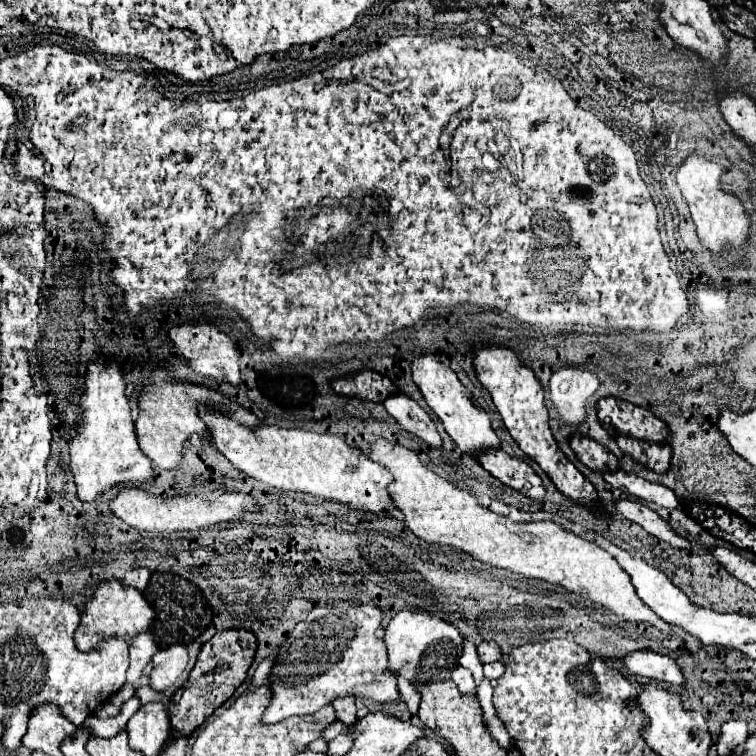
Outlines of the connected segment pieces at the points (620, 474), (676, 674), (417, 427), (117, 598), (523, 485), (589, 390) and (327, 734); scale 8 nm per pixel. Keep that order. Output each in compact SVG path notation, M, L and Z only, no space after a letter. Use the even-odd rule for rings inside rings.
M623 468L611 472L611 474L603 474L603 478L613 486L613 488L619 488L627 494L633 494L641 500L647 500L647 502L653 502L657 506L663 506L663 508L677 508L679 506L679 498L675 496L673 490L661 486L661 484L655 484L655 482L649 482L649 480L643 480L635 474L629 474L625 472Z
M633 652L621 658L621 664L629 674L635 674L635 676L653 678L653 680L667 682L673 686L685 684L679 664L673 658L657 654L657 652Z
M393 394L391 398L383 400L383 406L407 432L423 438L429 442L429 446L441 446L441 436L435 428L435 422L415 400L405 394Z
M119 580L99 582L93 596L85 602L81 624L75 632L75 644L79 650L87 652L93 646L97 646L103 638L111 638L111 636L123 638L125 642L129 642L137 634L149 630L153 616L155 616L153 608L147 604L147 600L143 598L143 594L137 588L125 586Z
M501 448L497 450L485 450L479 452L477 462L491 472L495 478L499 478L503 484L507 484L509 488L515 488L519 492L523 492L525 496L541 502L545 496L545 488L541 478L533 472L533 468L529 464L525 464L519 458L511 458L507 452L503 452Z
M569 366L551 376L549 388L561 420L575 426L585 418L585 400L599 388L599 378L589 370Z
M333 722L333 724L323 732L323 738L325 738L325 740L333 740L333 738L339 736L339 734L347 734L347 730L351 730L351 726L345 726L343 722Z

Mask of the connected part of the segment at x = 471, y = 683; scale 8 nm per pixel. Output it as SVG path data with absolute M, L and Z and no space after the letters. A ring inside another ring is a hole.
M457 666L457 668L453 670L451 678L457 682L457 686L459 686L461 692L473 692L473 690L475 690L475 680L473 680L473 676L471 676L471 672L469 672L467 668Z

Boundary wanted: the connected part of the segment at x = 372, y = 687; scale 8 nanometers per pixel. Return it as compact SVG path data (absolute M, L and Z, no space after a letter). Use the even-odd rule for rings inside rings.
M373 602L315 606L281 646L269 678L273 700L263 714L263 722L275 724L289 716L313 714L339 696L361 696L377 702L395 700L399 690L395 676L387 674L387 646L375 634L381 628L381 620L383 610Z

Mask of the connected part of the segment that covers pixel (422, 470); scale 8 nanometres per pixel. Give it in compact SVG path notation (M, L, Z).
M377 438L369 448L369 458L383 464L393 474L395 480L389 486L389 496L395 508L403 512L407 528L421 540L449 544L485 564L559 584L601 606L607 606L613 614L625 620L649 622L657 630L671 632L671 624L663 622L647 604L643 604L643 600L639 600L629 574L615 562L615 558L593 542L575 536L555 522L511 522L489 508L483 508L473 494L457 488L423 466L413 450L397 442Z

